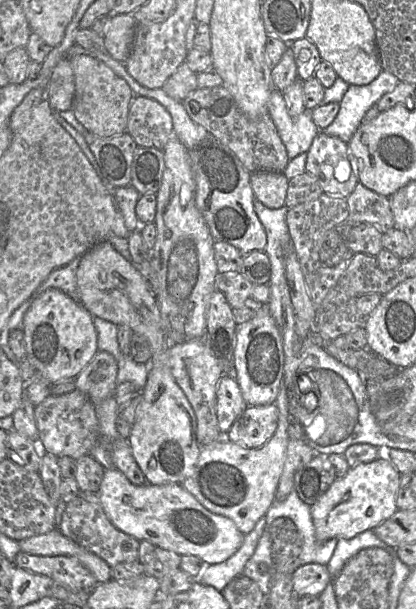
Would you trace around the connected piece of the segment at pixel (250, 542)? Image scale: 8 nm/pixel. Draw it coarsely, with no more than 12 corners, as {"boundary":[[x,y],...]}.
{"boundary":[[264,515],[244,535],[241,546],[196,579],[222,592],[243,575],[265,524]]}

